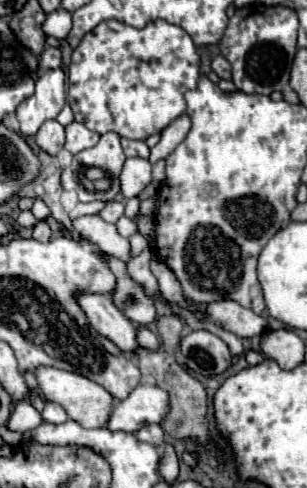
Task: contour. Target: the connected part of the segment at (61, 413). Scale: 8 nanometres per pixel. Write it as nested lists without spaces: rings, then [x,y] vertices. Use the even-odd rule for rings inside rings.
[[[46,402],[42,418],[44,418],[44,422],[50,422],[50,424],[62,424],[62,422],[68,420],[68,414],[66,414],[66,410],[60,404]]]

